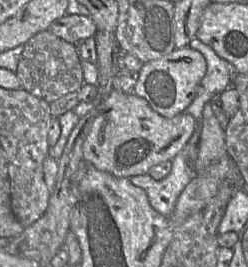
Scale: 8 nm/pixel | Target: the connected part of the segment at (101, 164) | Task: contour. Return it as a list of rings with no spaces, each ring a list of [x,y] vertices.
[[[113,90],[102,103],[102,109],[95,117],[83,143],[83,159],[93,164],[98,170],[116,177],[129,178],[148,174],[152,166],[171,161],[185,147],[197,126],[197,120],[191,114],[183,112],[173,117],[164,117],[154,111],[144,98],[134,93],[127,94]]]

